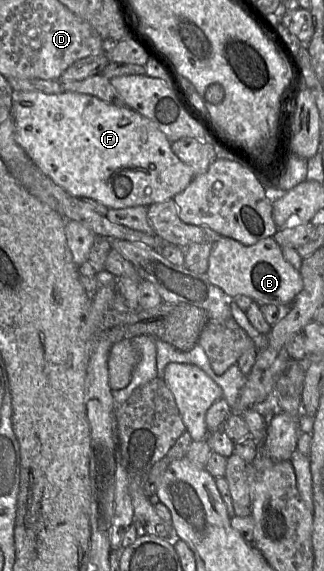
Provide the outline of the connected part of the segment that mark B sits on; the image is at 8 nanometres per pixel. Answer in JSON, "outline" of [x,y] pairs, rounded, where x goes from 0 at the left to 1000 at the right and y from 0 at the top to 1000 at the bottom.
{"outline":[[[682,415],[657,426],[633,482],[651,497],[676,503],[707,520],[756,517],[799,534],[895,536],[935,504],[926,475],[877,452],[870,433],[843,415],[806,419],[772,431]]]}

